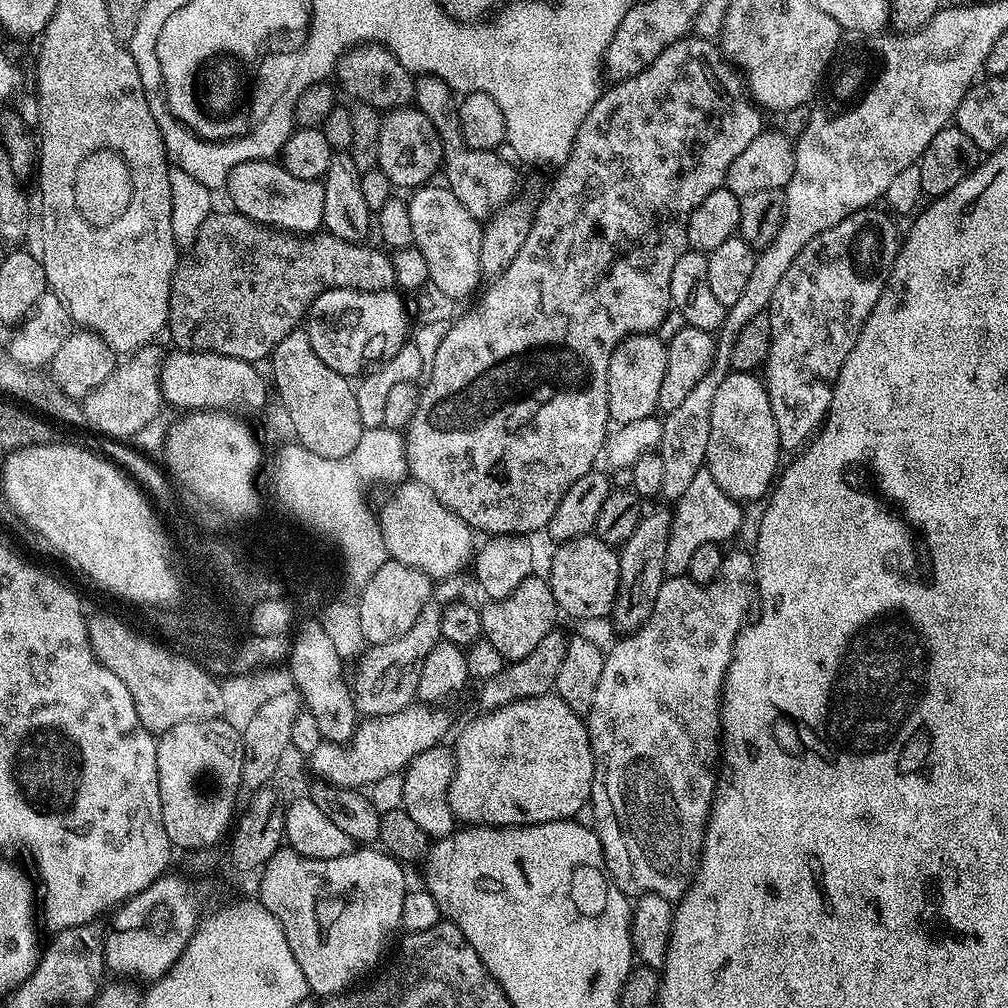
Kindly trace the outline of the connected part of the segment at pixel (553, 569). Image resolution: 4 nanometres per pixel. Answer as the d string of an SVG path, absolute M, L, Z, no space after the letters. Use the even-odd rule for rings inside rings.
M594 534L563 541L548 564L546 579L561 613L576 620L600 620L611 617L612 603L618 590L620 553Z

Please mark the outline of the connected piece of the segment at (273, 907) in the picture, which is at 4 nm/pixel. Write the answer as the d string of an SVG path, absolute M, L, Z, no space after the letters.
M281 846L264 864L262 869L264 877L260 880L258 899L262 906L266 906L266 910L270 910L270 914L274 914L274 918L278 918L278 922L286 934L286 942L290 942L290 954L294 954L294 962L298 962L302 974L306 978L309 993L313 997L315 995L320 996L319 998L337 996L340 992L351 989L356 982L352 980L366 975L379 962L380 955L384 952L384 943L391 938L392 931L397 931L400 928L402 898L410 891L410 884L404 881L405 865L376 846L360 846L351 852L347 852L342 858L330 858L329 860L317 860L315 855L312 854L303 856L302 853L295 852L294 849L288 847Z

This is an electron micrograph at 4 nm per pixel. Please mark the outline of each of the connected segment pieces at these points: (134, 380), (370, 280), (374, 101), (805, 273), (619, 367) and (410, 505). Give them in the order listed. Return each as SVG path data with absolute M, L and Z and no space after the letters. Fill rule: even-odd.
M159 343L143 344L131 353L129 360L121 359L116 368L100 386L95 386L82 399L84 424L104 436L131 438L150 422L150 418L161 415L160 363L166 355Z
M227 210L228 212L213 211L210 216L202 222L198 230L197 240L191 248L187 249L179 257L176 273L170 286L170 306L168 307L168 323L166 325L167 335L172 335L172 340L177 349L185 352L213 352L214 354L226 354L230 358L242 358L249 362L267 361L272 351L286 338L286 334L297 331L305 323L308 309L312 303L326 290L335 288L349 288L359 292L386 292L396 284L396 275L392 265L392 257L383 247L371 248L368 242L344 241L336 237L334 233L327 230L317 230L311 234L297 234L284 231L283 228L272 227L269 224L259 224L250 218L243 216L241 212Z
M357 44L340 55L336 63L334 80L340 83L339 91L349 96L349 101L365 104L377 110L407 108L413 103L416 95L416 82L413 73L398 62L393 52L383 44Z
M876 206L857 208L854 214L842 218L842 222L838 222L838 226L830 226L830 230L822 230L817 236L810 238L810 242L806 242L806 246L802 246L802 250L798 250L798 258L794 258L794 262L790 262L786 274L778 281L778 286L774 286L774 298L770 298L766 309L770 318L770 354L762 369L762 379L765 388L768 389L770 410L774 410L774 422L778 426L780 446L785 453L799 453L817 435L818 429L823 425L824 417L828 415L832 391L836 385L838 374L842 370L842 362L846 362L846 354L850 354L850 350L854 350L854 342L858 342L858 334L862 330L870 310L874 310L874 302L878 302L882 290L888 285L888 275L894 266L894 258L898 251L898 236L896 240L896 224L894 222L896 220L887 211L879 212L878 209L879 207Z
M650 332L627 336L612 351L608 367L608 414L613 425L638 422L638 418L646 418L659 409L658 393L662 391L662 378L666 378L667 353L667 343Z
M405 482L389 496L392 497L385 502L384 509L379 509L378 519L391 559L426 573L436 582L462 571L467 564L469 567L474 556L473 529L442 506L426 486Z

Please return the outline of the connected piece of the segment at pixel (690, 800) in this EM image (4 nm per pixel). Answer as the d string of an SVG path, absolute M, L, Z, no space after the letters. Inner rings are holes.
M748 550L735 551L736 552L729 551L727 555L725 555L724 561L722 562L722 570L718 574L718 578L709 584L699 584L698 582L694 582L686 574L682 576L668 576L667 579L665 579L662 590L658 590L658 602L654 602L654 610L650 614L648 621L645 622L636 632L620 638L620 641L618 641L612 649L610 647L607 649L604 657L602 679L598 682L598 690L594 693L594 706L588 711L586 717L588 737L590 738L592 757L594 758L594 782L592 783L592 799L590 801L590 812L592 808L593 820L591 820L591 823L594 825L594 831L598 834L598 838L602 842L602 854L604 855L604 861L608 867L609 876L612 877L612 881L618 886L618 890L622 890L624 895L629 898L639 898L649 892L650 894L658 894L662 898L675 902L683 896L692 877L696 875L697 868L700 866L700 855L702 854L702 846L704 845L704 831L708 825L708 815L712 809L712 799L716 793L716 778L718 775L718 761L720 759L720 693L724 691L724 679L726 678L726 670L730 666L730 658L732 657L732 651L734 650L734 642L738 638L740 629L745 627L746 624L744 615L747 614L748 607L750 607L751 604L754 604L754 597L758 592L756 587L756 561L753 553Z

